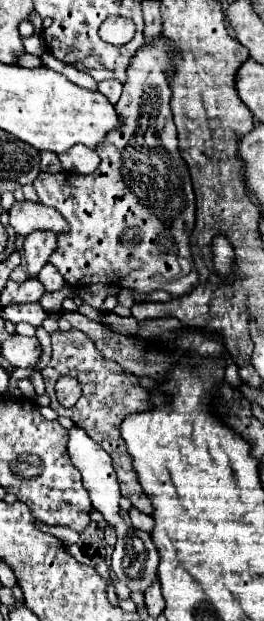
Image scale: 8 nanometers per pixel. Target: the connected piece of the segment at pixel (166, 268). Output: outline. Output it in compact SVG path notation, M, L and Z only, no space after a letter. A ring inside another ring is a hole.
M154 38L152 42L146 42L142 48L138 48L138 54L134 54L132 62L130 62L130 70L128 80L124 82L124 90L122 96L116 104L118 114L122 114L124 126L122 130L112 130L106 140L102 142L102 146L98 146L98 156L100 156L100 166L96 172L92 174L76 174L70 172L58 172L58 174L38 174L38 178L34 180L34 188L38 192L38 198L42 204L56 208L64 220L68 222L70 230L68 234L58 234L58 250L50 256L50 262L58 268L58 272L64 276L64 280L70 286L90 286L90 284L112 284L112 286L128 286L128 288L136 288L140 292L152 292L152 290L166 290L172 296L182 296L188 294L190 290L196 288L198 284L198 272L196 266L192 262L190 256L190 232L194 228L194 220L196 220L196 202L194 202L194 190L192 190L192 182L190 182L190 172L186 162L180 158L178 152L178 138L176 138L176 126L172 120L172 110L170 110L170 78L174 76L174 58L178 58L178 50L174 50L174 44L168 38Z

